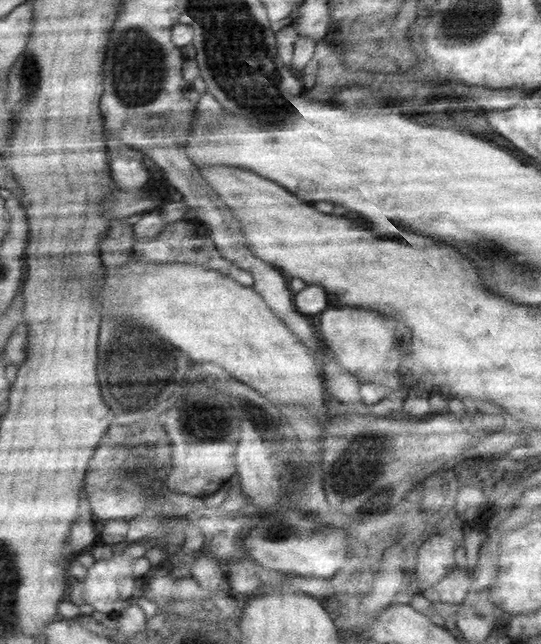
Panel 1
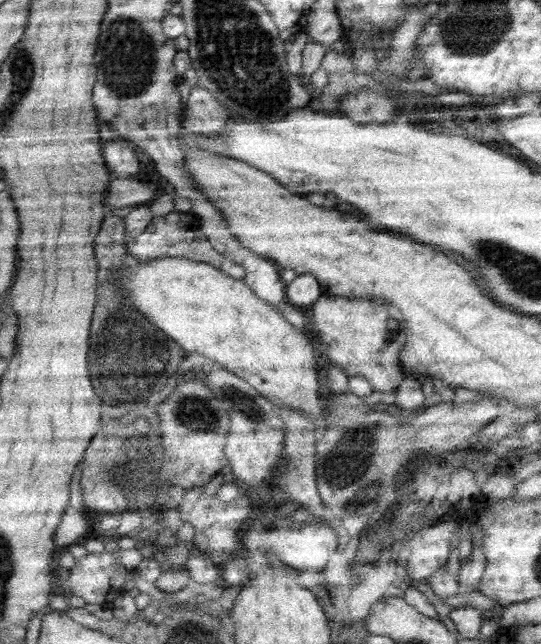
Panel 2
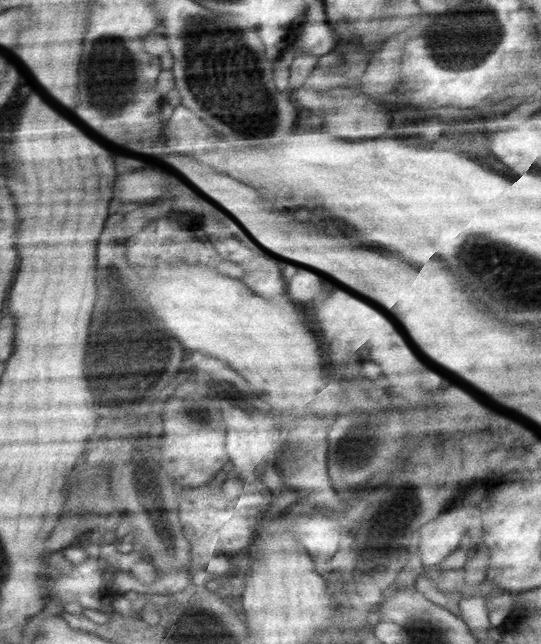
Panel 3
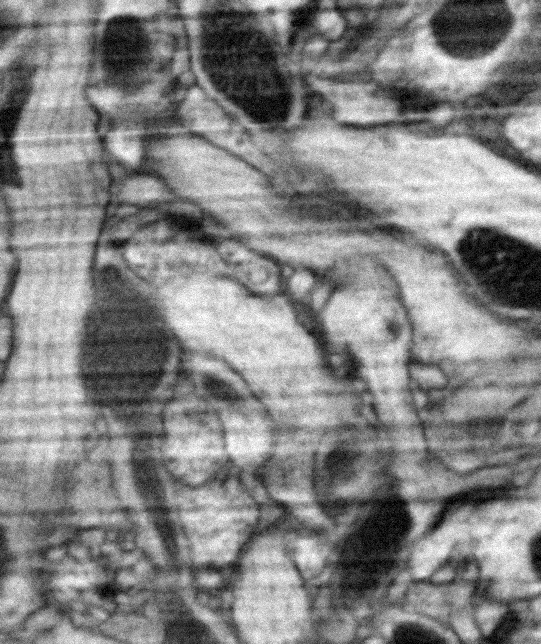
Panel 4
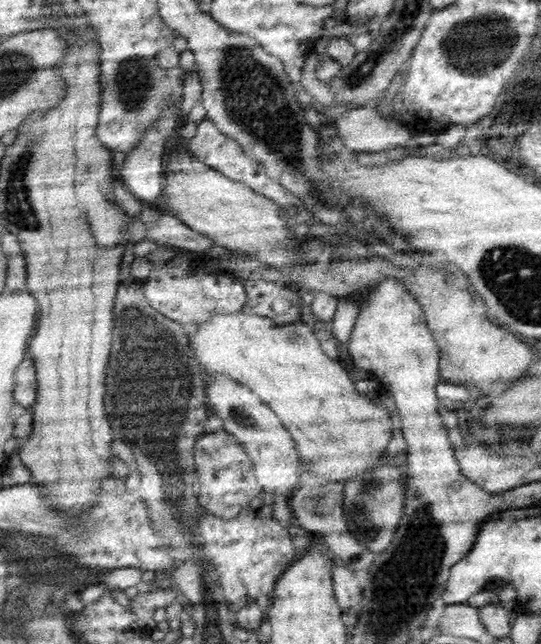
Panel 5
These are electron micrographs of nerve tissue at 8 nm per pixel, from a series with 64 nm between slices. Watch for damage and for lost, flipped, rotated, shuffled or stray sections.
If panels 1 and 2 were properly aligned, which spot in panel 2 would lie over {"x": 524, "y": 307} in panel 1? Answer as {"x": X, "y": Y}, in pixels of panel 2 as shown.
{"x": 532, "y": 315}

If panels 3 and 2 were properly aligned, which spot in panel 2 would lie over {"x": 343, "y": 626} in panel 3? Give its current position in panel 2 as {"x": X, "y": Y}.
{"x": 332, "y": 640}

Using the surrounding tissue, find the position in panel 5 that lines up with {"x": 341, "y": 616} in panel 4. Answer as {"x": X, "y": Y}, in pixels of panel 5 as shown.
{"x": 381, "y": 642}

